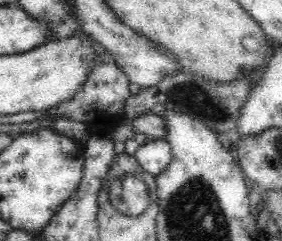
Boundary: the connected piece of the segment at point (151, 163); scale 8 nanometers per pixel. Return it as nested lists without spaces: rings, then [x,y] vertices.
[[[148,139],[134,153],[143,172],[153,177],[160,176],[168,168],[172,157],[171,145],[166,139]]]

